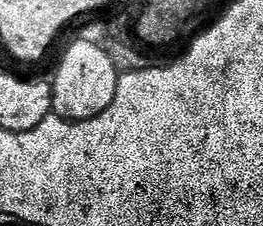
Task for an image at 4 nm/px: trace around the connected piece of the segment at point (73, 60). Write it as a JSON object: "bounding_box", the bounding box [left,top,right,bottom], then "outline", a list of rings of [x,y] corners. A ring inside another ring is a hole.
{"bounding_box":[52,39,120,120],"outline":[[[93,39],[78,40],[62,56],[58,69],[52,75],[54,90],[53,115],[64,120],[87,120],[96,118],[96,114],[104,114],[108,106],[112,106],[112,98],[116,98],[116,86],[120,73],[118,67],[104,54],[104,50]]]}

